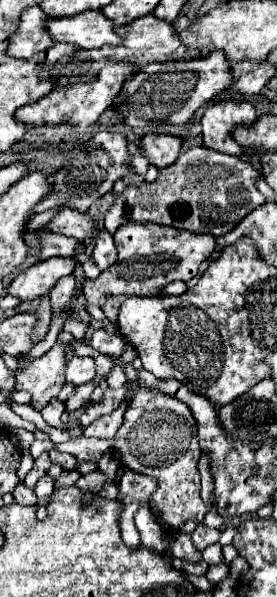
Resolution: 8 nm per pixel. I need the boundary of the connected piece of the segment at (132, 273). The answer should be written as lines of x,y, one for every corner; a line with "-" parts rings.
152,222
126,224
114,234
118,260
104,270
96,280
86,280
82,292
92,304
98,304
112,324
118,322
118,306
130,296
160,296
160,292
174,280
190,280
196,276
198,266
214,252
214,236
192,236
178,228
164,228

